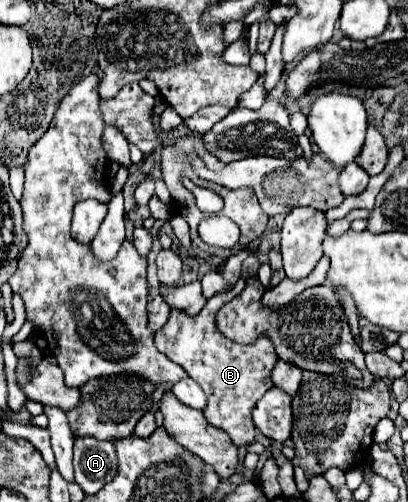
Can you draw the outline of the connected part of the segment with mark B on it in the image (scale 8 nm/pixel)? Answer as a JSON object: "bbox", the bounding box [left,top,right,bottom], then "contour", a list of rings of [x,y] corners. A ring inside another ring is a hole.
{"bbox":[155,279,279,447],"contour":[[[239,279],[233,289],[213,295],[203,307],[203,311],[195,317],[185,315],[185,311],[181,309],[171,309],[169,321],[163,325],[163,329],[155,333],[157,349],[165,353],[171,361],[181,365],[187,375],[197,381],[197,385],[205,391],[207,405],[205,409],[201,409],[205,419],[215,427],[225,429],[237,447],[247,447],[255,441],[255,425],[251,419],[251,411],[255,403],[273,387],[269,375],[279,359],[273,343],[265,333],[251,345],[237,345],[217,331],[215,313],[227,301],[237,297],[243,291],[245,283],[245,279]]]}

